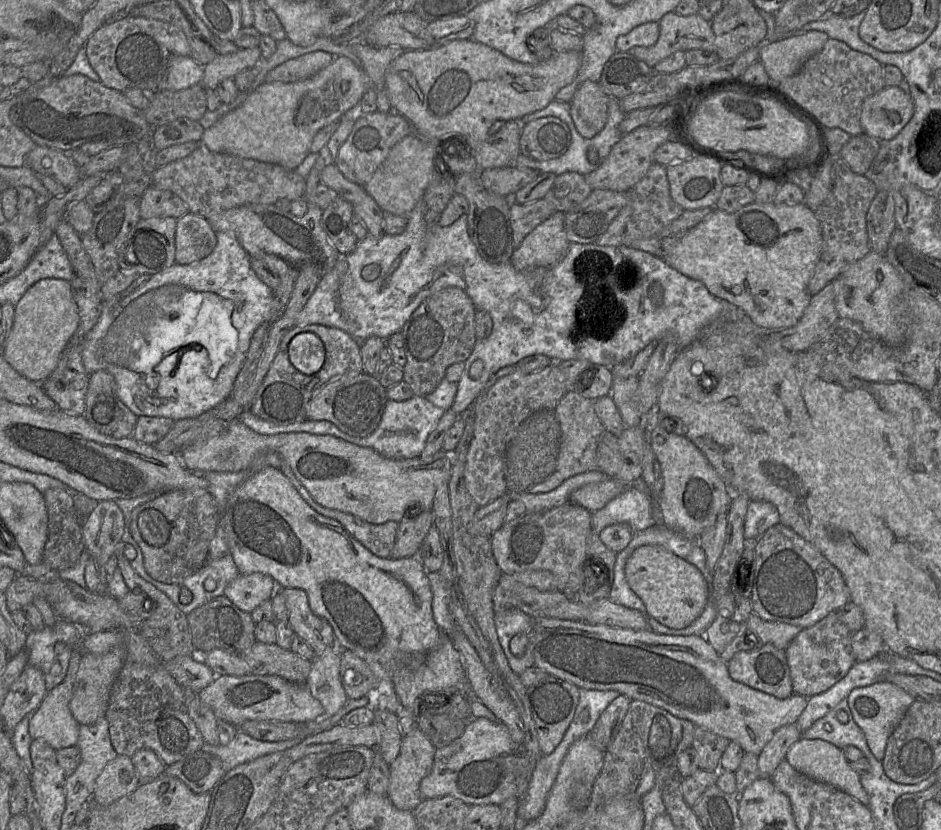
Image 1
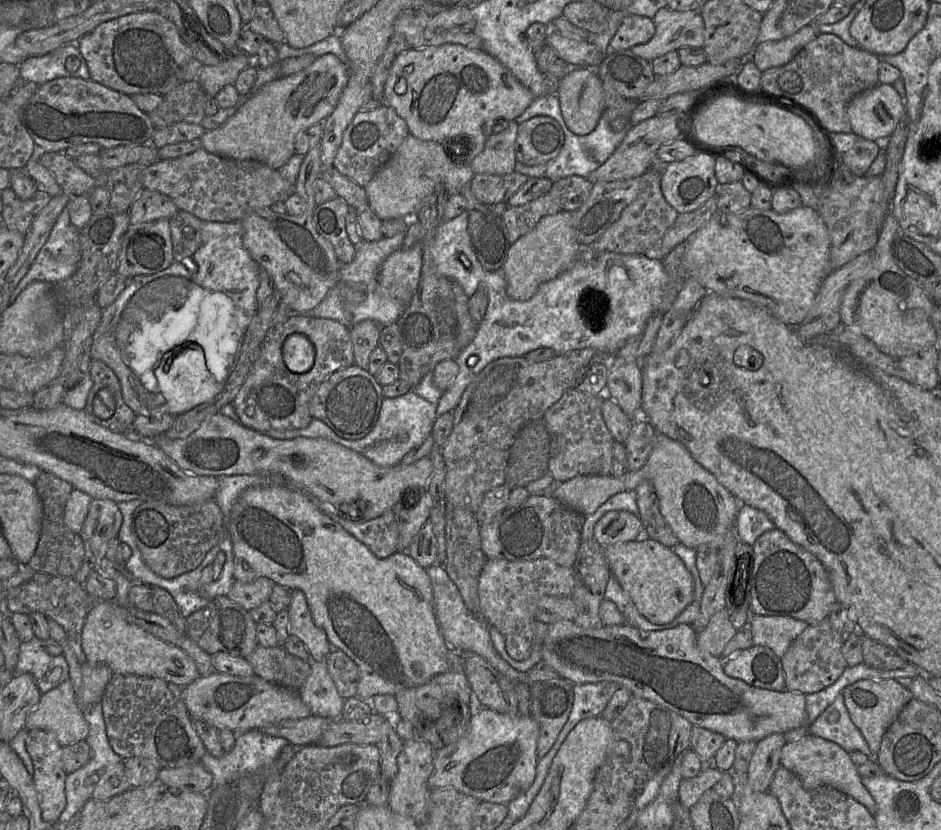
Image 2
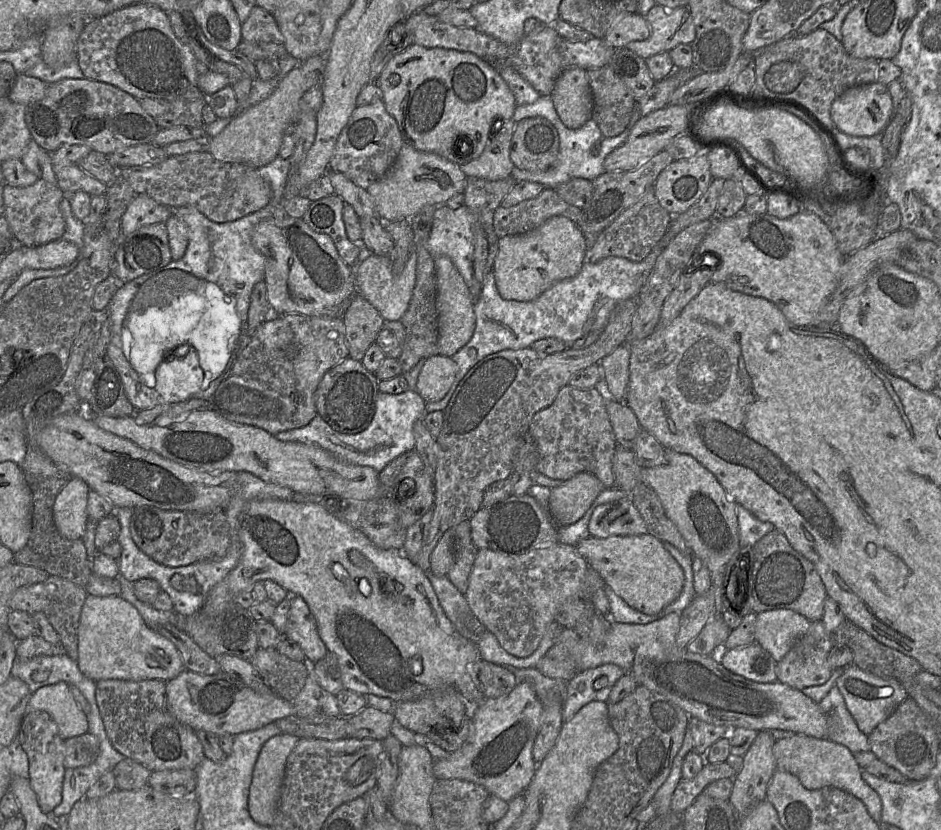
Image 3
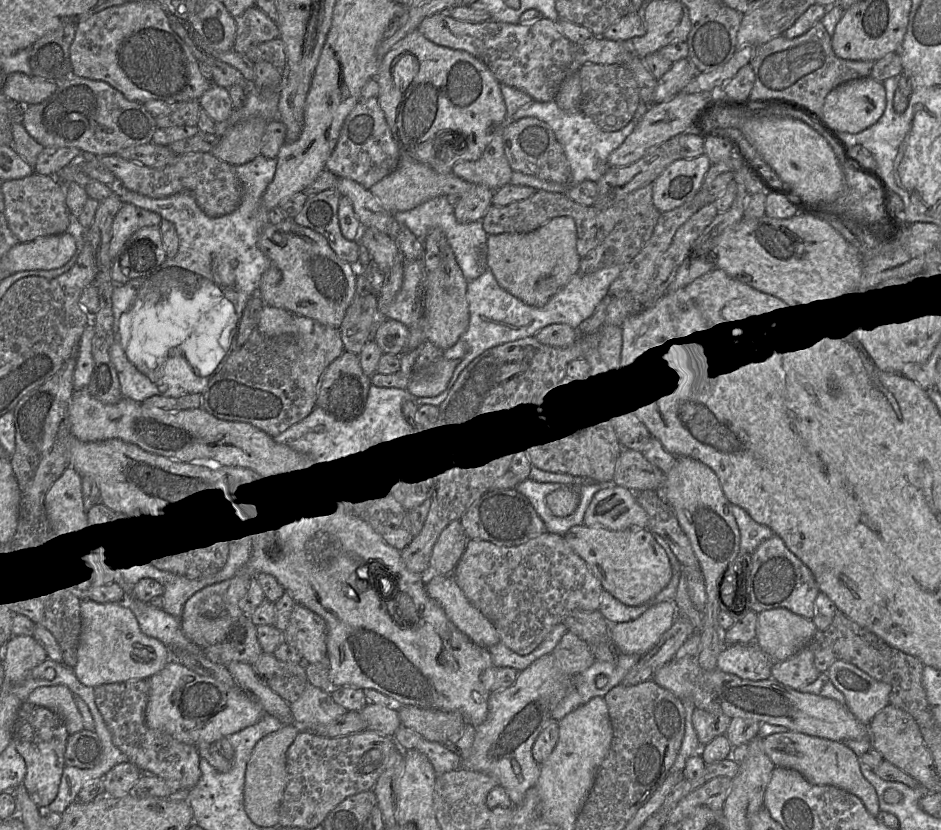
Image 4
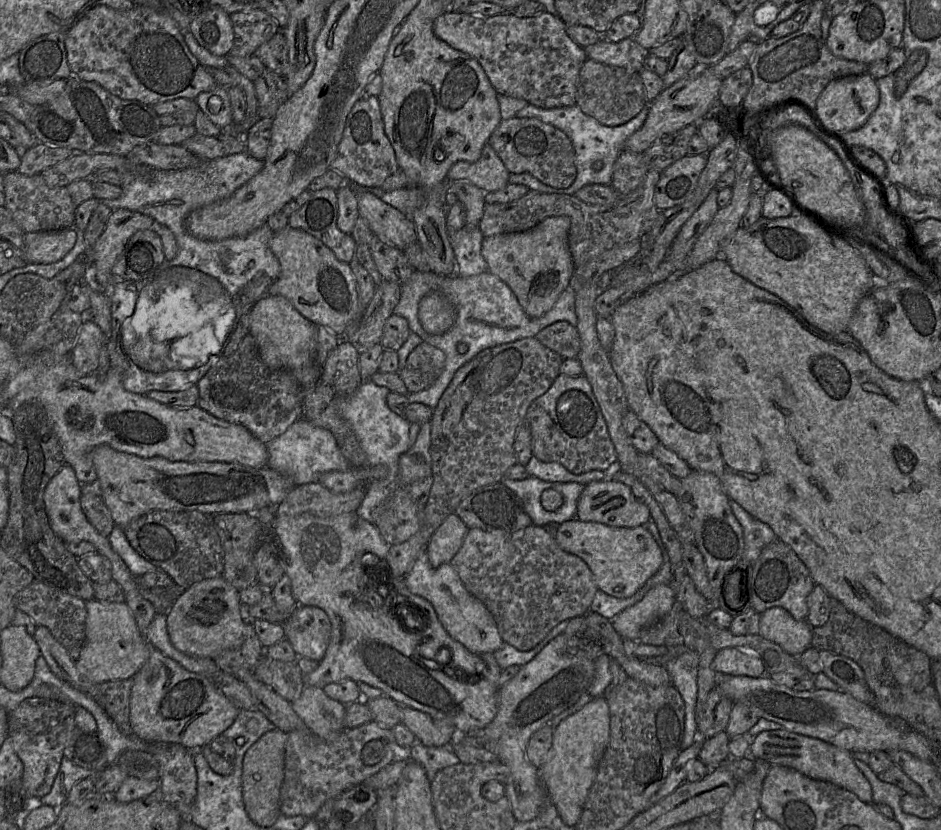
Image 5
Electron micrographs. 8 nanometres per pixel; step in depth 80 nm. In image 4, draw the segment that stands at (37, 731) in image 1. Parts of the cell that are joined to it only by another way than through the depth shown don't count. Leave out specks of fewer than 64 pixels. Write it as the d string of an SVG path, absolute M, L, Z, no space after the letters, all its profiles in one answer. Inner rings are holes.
M64 685L40 686L26 698L27 701L49 708L63 720L69 734L84 729L83 718L76 706L74 694Z

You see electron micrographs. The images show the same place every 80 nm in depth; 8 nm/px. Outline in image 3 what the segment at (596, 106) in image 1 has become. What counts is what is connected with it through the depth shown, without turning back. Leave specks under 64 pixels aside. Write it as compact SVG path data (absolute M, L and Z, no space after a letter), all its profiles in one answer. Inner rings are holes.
M566 67L551 93L557 114L569 129L579 129L592 119L593 94L587 70Z

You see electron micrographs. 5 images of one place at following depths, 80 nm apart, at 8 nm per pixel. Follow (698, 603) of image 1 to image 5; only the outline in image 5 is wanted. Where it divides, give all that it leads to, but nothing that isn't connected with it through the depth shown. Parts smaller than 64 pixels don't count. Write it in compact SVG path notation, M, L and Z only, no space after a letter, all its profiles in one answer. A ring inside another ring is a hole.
M577 518L548 528L558 546L581 558L591 570L599 590L616 598L634 595L663 564L663 555L645 526L611 527Z

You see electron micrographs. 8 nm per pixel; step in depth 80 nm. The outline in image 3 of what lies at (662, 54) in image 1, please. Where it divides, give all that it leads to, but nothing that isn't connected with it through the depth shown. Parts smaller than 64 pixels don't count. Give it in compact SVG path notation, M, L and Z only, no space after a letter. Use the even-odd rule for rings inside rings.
M656 4L645 19L651 28L650 37L630 42L626 46L643 59L669 52L679 44L691 44L695 39L695 25L687 7L667 9Z

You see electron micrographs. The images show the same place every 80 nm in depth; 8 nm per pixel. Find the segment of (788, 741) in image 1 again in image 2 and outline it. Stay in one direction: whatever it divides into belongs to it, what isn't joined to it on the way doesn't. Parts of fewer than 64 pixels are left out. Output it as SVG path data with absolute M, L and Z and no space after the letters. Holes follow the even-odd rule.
M773 733L756 742L746 775L746 784L750 789L769 791L773 776L780 766L781 750L786 743L783 733Z

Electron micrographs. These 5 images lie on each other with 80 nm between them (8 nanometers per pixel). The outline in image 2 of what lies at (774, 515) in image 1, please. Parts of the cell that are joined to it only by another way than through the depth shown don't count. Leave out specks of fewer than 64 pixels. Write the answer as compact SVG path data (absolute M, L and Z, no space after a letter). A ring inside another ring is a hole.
M739 504L735 531L741 543L753 546L763 533L775 528L774 522L765 512L746 504Z

